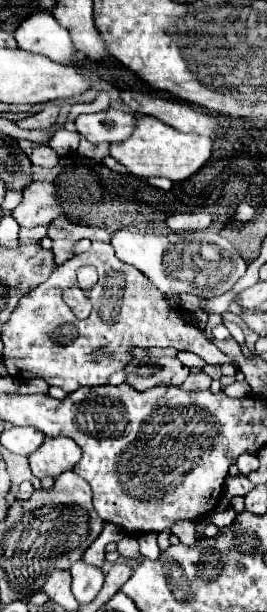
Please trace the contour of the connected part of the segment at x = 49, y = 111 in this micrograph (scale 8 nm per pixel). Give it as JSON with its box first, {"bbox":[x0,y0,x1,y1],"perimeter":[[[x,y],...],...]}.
{"bbox":[17,103,59,129],"perimeter":[[[49,103],[49,105],[45,105],[43,111],[17,121],[17,125],[23,129],[47,129],[57,121],[57,117],[59,117],[59,105]]]}

